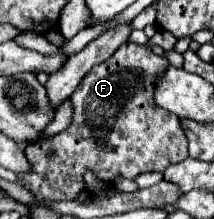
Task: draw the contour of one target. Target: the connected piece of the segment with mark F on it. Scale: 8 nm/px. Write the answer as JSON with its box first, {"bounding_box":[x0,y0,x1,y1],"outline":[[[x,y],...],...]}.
{"bounding_box":[20,42,188,202],"outline":[[[124,42],[112,58],[94,66],[82,78],[76,92],[70,96],[74,106],[74,118],[70,128],[48,140],[28,144],[28,148],[24,150],[28,160],[32,162],[32,174],[24,174],[20,178],[30,186],[30,190],[40,202],[74,200],[82,190],[86,190],[84,178],[82,178],[86,170],[96,172],[98,178],[106,182],[112,182],[116,176],[136,178],[138,174],[144,174],[144,172],[164,172],[168,166],[188,158],[188,138],[180,118],[170,112],[164,112],[164,108],[160,108],[154,102],[154,88],[160,76],[164,76],[164,72],[168,70],[168,66],[170,62],[166,56],[156,56],[146,46]]]}

